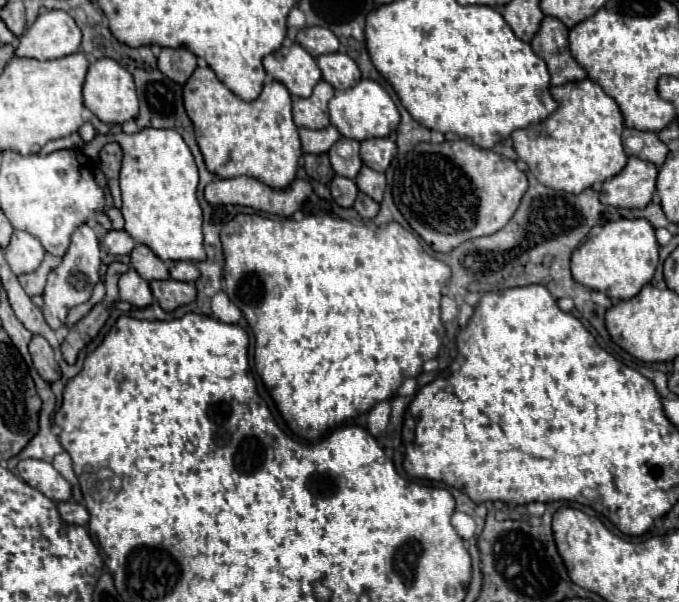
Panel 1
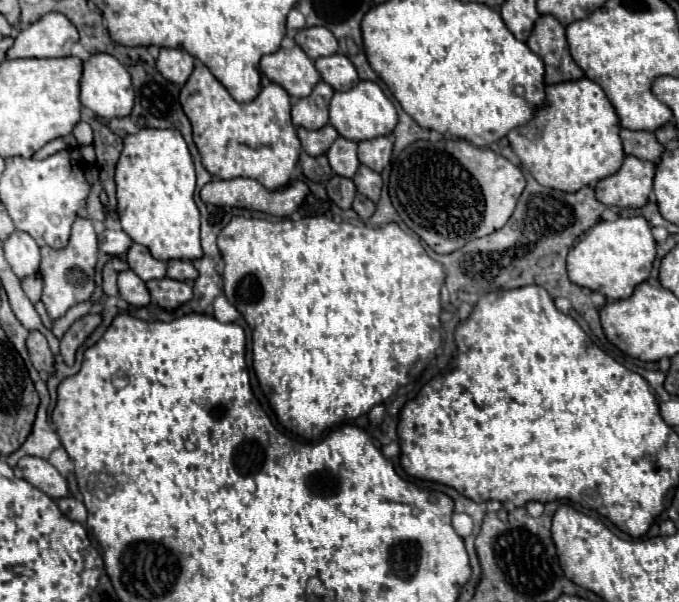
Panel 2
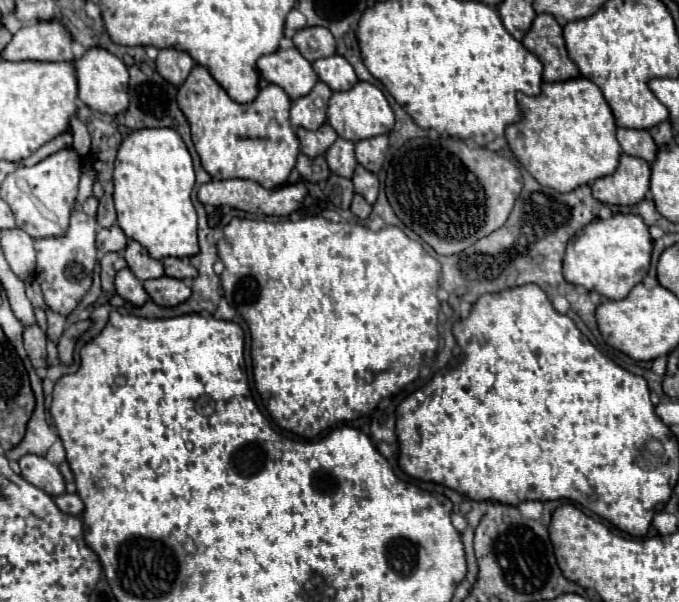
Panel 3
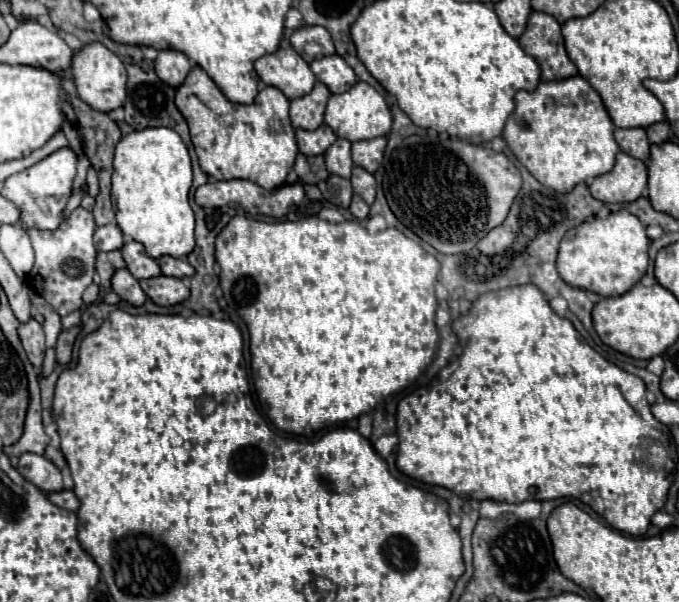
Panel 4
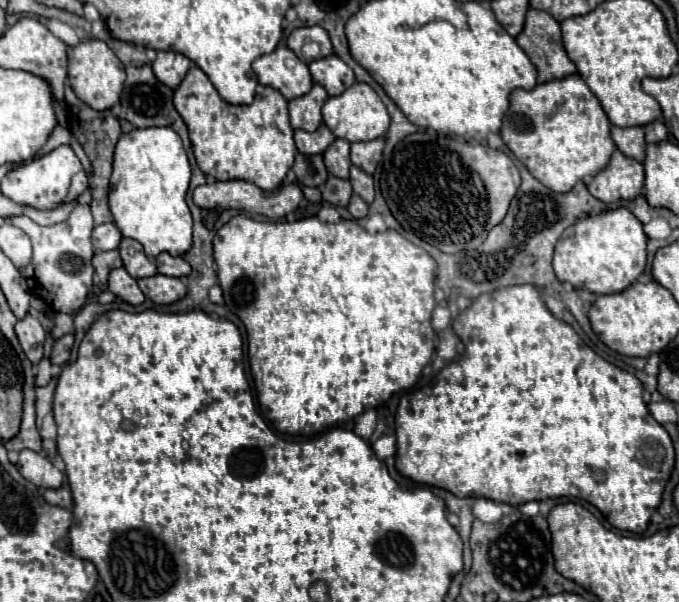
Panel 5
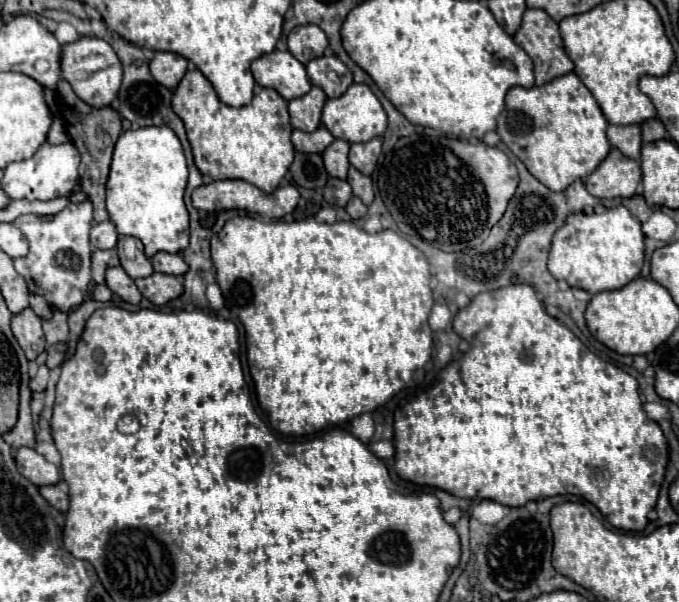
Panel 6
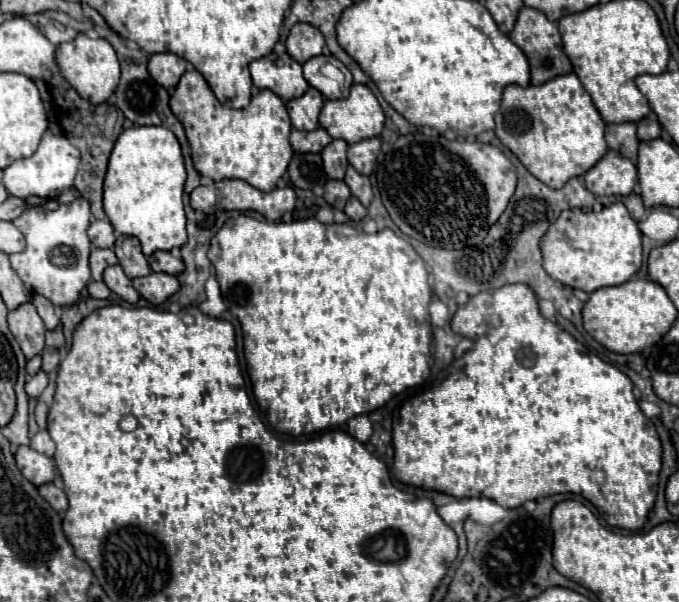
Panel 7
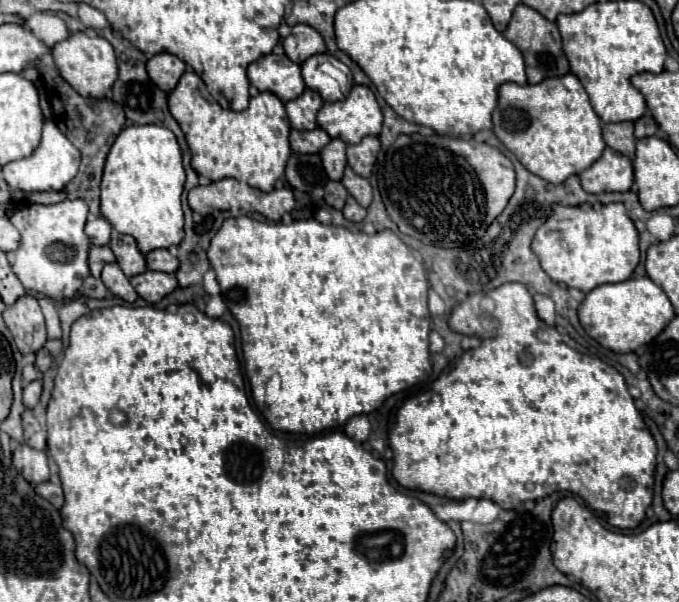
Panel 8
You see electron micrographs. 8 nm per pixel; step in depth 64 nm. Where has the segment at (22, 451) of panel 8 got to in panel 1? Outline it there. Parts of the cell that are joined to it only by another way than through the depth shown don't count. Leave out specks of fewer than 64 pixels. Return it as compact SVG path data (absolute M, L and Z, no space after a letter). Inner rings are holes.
M30 458L20 460L17 465L17 472L26 484L40 490L46 498L50 498L56 504L72 498L70 482L60 472L56 472L56 468L50 462L30 460Z

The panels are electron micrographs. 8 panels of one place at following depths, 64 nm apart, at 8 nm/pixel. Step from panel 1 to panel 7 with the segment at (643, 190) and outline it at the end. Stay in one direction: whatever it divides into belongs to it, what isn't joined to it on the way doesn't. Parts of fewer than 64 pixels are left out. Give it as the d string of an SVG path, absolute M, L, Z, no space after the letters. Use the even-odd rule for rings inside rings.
M608 150L606 156L584 174L584 182L596 196L630 196L638 184L638 170L630 158Z

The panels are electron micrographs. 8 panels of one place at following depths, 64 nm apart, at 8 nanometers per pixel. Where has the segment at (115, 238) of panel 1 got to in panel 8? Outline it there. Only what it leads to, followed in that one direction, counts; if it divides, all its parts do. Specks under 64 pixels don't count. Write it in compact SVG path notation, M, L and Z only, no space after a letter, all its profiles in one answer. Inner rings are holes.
M92 218L86 224L86 234L94 246L108 246L110 244L110 234L112 226L104 218Z

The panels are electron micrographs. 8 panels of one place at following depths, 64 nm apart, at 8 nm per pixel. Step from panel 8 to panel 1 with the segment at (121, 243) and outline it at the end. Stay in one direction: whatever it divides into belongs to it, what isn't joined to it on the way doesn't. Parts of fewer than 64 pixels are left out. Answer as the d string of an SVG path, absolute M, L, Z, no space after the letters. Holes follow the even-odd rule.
M136 246L130 254L132 268L148 282L152 280L168 280L170 272L168 266L148 248L148 246Z

